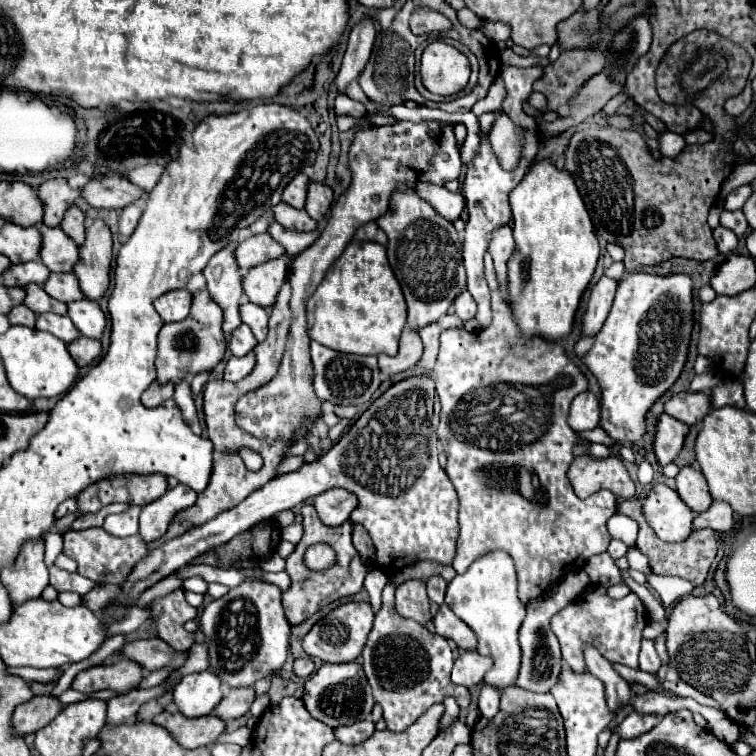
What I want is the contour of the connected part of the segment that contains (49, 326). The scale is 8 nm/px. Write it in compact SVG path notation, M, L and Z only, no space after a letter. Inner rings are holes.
M43 313L43 315L37 315L37 323L35 323L35 329L41 329L41 331L49 331L53 333L55 337L59 337L63 343L71 343L73 339L77 339L81 333L73 327L71 319L67 315L59 317L55 313Z

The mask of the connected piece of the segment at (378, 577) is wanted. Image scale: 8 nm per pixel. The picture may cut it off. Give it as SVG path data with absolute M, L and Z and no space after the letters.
M373 569L373 571L367 573L365 589L367 589L369 597L371 597L369 603L371 603L373 611L377 613L379 607L381 607L381 591L383 591L383 571L381 569Z

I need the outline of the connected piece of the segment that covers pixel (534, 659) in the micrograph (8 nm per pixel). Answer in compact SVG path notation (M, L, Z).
M583 569L571 571L571 575L565 575L561 579L557 593L543 595L543 597L527 603L527 617L519 629L521 667L519 667L519 681L515 681L517 687L523 687L525 691L535 691L535 693L547 693L557 683L557 677L561 671L561 649L559 649L559 641L557 641L555 633L551 631L549 621L557 611L561 611L565 605L569 605L573 599L577 599L583 593L583 589L587 589L589 585L591 585L591 579Z

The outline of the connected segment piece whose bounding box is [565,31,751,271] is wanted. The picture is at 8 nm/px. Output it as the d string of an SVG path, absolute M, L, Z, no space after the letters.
M695 31L667 49L657 67L657 93L671 97L671 103L687 103L689 97L683 93L679 83L683 63L687 59L695 59L699 49L717 43L727 57L727 71L709 89L695 95L693 99L703 117L719 121L713 141L705 145L687 145L677 157L653 159L645 139L633 129L615 129L607 125L601 129L579 129L571 137L569 149L565 153L565 171L573 175L595 231L607 243L623 247L623 265L627 271L659 265L671 257L685 257L695 261L709 261L717 257L713 231L707 225L707 213L717 201L721 183L737 165L733 149L725 147L721 139L727 139L727 143L733 145L739 135L737 123L725 113L723 103L735 93L743 91L751 71L751 55L747 55L743 47L723 39L721 35L715 35L713 31Z

